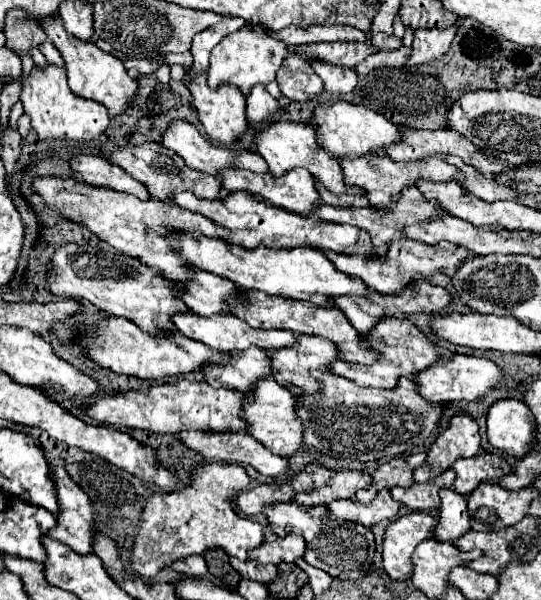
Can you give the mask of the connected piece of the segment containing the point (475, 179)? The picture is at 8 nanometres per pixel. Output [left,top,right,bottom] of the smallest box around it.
[443,157,521,201]

